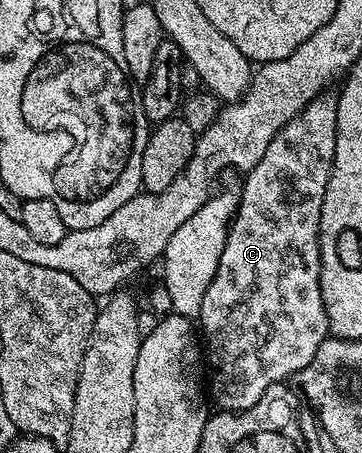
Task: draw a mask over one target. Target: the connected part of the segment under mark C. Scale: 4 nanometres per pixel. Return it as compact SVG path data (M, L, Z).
M331 90L306 104L269 142L269 150L261 154L261 162L246 173L247 181L241 184L239 208L231 219L217 274L205 290L197 317L209 369L209 396L213 404L215 399L216 409L243 412L253 406L269 386L290 381L297 370L305 370L313 362L317 346L328 339L327 303L321 298L319 227L321 202L337 150L338 105L339 97Z

